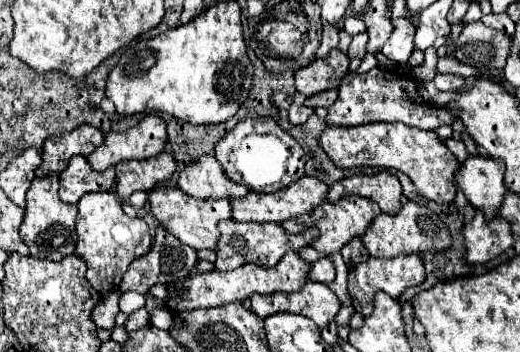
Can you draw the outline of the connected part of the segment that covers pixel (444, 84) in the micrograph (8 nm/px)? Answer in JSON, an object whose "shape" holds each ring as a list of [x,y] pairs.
{"shape":[[[436,74],[434,84],[440,92],[454,92],[464,84],[462,76],[452,76],[452,74]]]}

